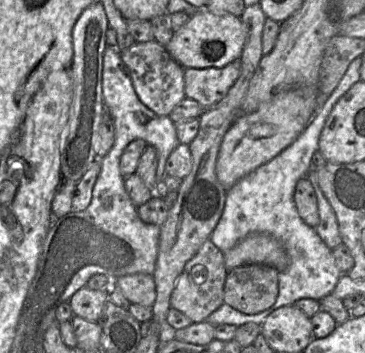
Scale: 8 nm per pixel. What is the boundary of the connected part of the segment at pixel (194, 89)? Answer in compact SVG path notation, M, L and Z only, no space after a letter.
M240 60L221 68L185 68L185 97L198 102L205 110L220 102L240 75Z

